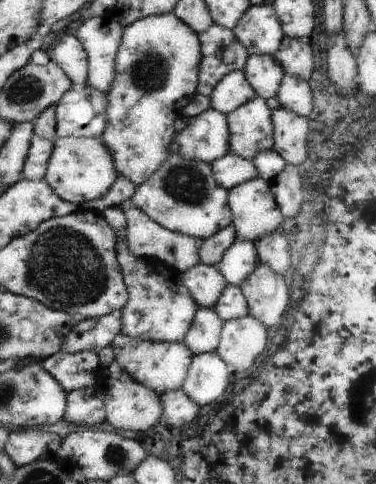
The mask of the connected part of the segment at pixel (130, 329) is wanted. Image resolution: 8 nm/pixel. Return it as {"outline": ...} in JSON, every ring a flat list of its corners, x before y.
{"outline":[[118,206,107,208,105,216,117,231,118,258,121,262,125,286,128,288,129,300,122,309,122,334,137,340,155,342,183,342,194,314,198,309,196,300,189,292,189,288,182,282,182,273,171,266,163,266,153,262,134,258,126,244,126,216]]}

